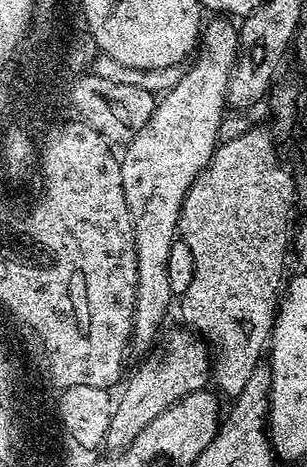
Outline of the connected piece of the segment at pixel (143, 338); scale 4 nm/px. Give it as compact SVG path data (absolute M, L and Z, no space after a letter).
M213 16L204 23L199 35L199 49L192 59L193 67L182 73L181 79L169 91L157 98L151 120L139 128L139 132L124 147L125 155L120 155L123 176L123 196L127 196L127 208L133 217L135 232L135 256L137 257L137 287L135 288L135 312L133 313L132 349L145 350L157 338L161 321L169 310L169 301L174 301L171 284L167 280L167 259L171 244L178 237L177 221L183 208L183 200L195 184L195 180L207 168L211 156L217 151L221 134L221 121L227 111L227 88L237 62L238 27L233 26L228 17Z

